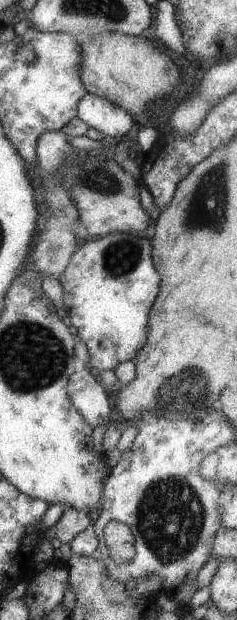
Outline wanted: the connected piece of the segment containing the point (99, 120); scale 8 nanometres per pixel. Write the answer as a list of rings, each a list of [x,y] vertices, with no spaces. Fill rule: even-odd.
[[[86,94],[76,105],[78,119],[89,128],[96,129],[106,137],[124,137],[136,124],[124,109],[94,94]]]

